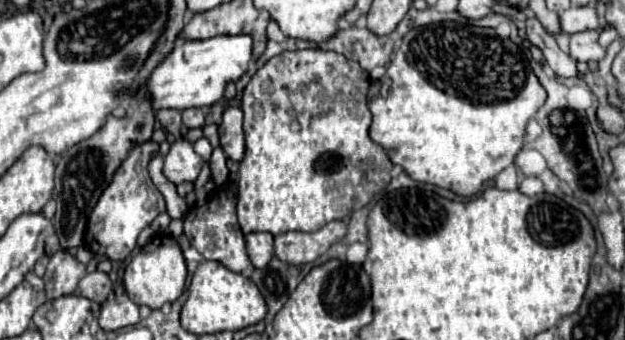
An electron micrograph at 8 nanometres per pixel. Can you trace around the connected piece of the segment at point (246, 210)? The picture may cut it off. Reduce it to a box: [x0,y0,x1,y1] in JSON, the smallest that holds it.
[238,50,392,234]

